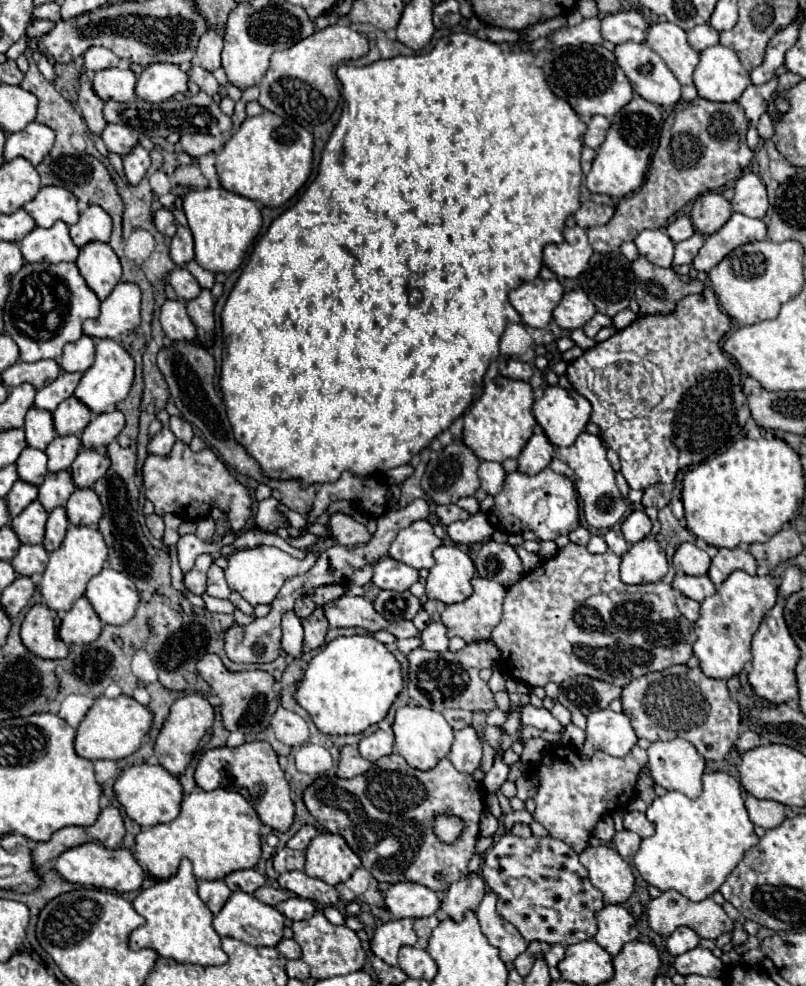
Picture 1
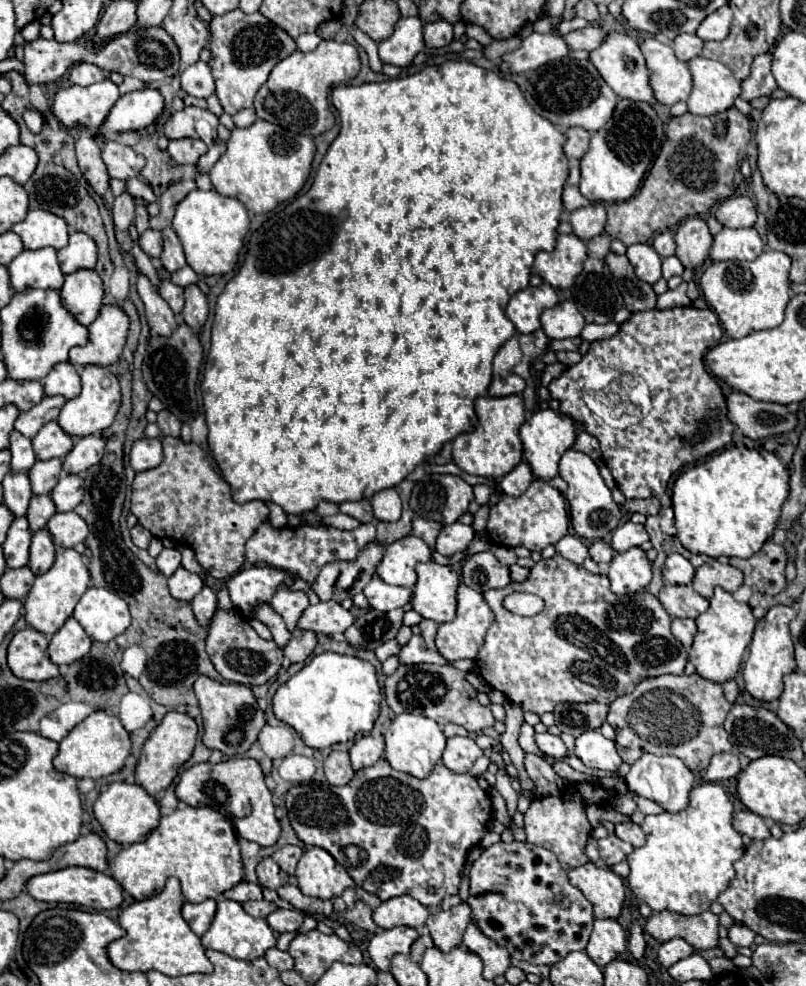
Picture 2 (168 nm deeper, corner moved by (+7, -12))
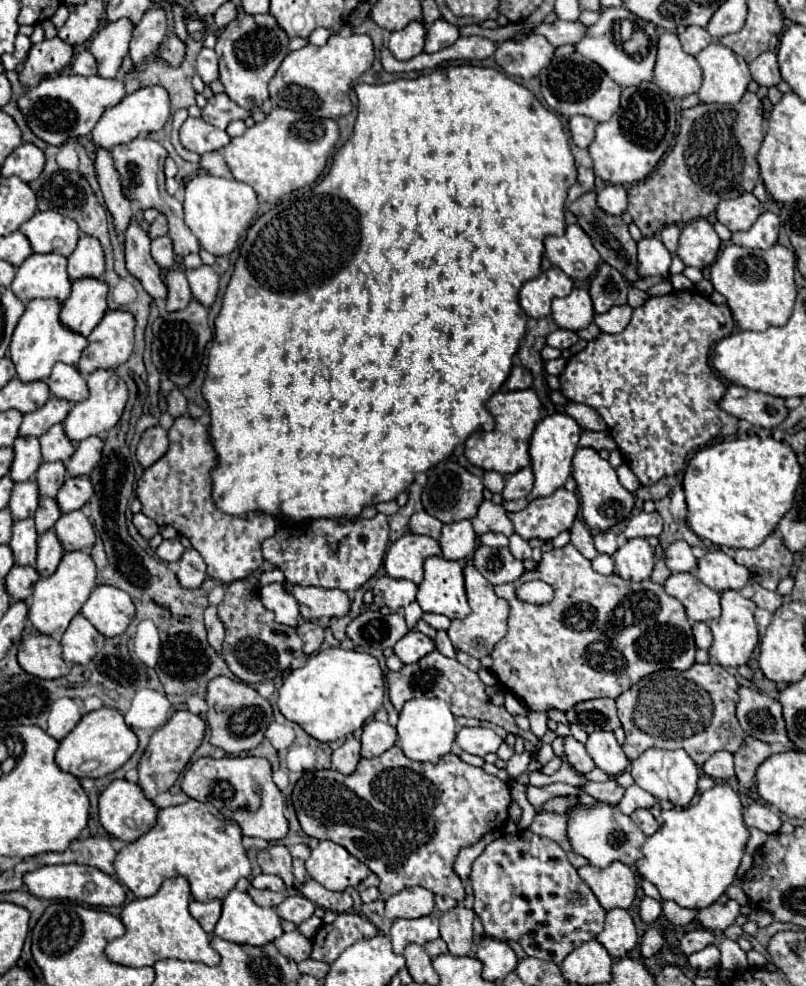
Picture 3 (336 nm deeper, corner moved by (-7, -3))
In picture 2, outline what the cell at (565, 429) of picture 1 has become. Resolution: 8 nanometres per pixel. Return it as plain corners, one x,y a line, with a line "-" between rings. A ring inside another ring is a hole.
551,408
535,412
535,414
521,426
523,458
529,462
535,478
551,480
553,476
557,476
559,460
561,460
563,452
573,446
575,438
577,438
577,428
575,428
575,422
573,422
569,416
565,416
565,414
561,414
561,412
555,412
555,410
551,410

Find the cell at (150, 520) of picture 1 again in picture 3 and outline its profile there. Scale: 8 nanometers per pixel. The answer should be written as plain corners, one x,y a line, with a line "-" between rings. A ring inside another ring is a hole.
135,513
135,515
133,515
133,525
137,527
137,531
139,531
145,539
151,539
151,537
157,535
157,531
159,531
157,523
155,523
153,519
149,519
147,515
143,515
143,513

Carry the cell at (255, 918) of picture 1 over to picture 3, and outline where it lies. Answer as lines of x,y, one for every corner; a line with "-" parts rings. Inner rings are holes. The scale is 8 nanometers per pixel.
246,878
240,879
233,891
223,899
223,913
221,913
221,919
217,921
213,933
225,941
233,941
233,943
241,943
241,945
271,943
283,933
281,919
273,907
259,907
257,903
253,903
253,899
249,897
249,893
245,889
246,886
250,886
250,881

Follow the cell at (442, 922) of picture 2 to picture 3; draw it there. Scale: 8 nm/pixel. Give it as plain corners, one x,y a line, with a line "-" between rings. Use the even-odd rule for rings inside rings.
463,905
439,913
441,939
447,943
449,953
455,957
465,957
473,949
473,909

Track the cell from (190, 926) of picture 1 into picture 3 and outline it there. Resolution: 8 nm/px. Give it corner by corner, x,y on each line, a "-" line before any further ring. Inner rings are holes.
173,877
165,879
161,889
145,899
135,899
125,905
121,911
121,921
125,925
125,935
113,939
105,947
105,957
113,963
127,967
145,967
155,965
161,959
181,959
181,961
199,961
205,965
217,965
219,953
209,945
209,935
201,925
189,915
191,889
187,879

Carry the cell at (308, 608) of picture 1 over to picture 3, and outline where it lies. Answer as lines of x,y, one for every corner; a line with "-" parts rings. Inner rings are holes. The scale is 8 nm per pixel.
377,513
373,519
317,519
299,531
279,527
277,533
263,541
265,561
281,569
285,579
295,585
317,585
325,589
341,589
345,593
361,589
381,567
389,543
387,515

